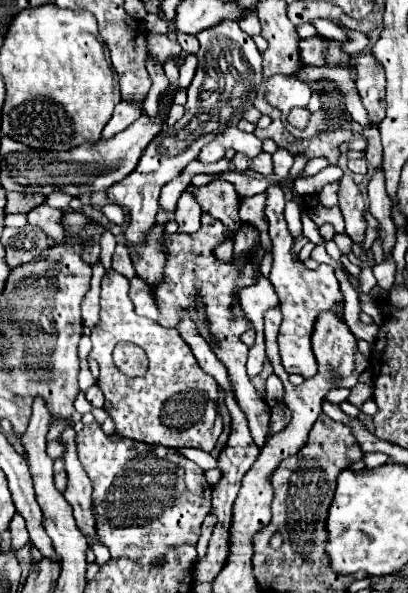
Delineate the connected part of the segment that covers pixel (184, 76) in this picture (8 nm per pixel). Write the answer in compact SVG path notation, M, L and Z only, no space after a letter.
M188 55L188 57L184 59L184 63L182 63L182 67L180 67L180 79L178 79L178 85L180 85L182 89L188 87L188 83L192 81L194 71L196 71L196 57L194 57L194 55Z

